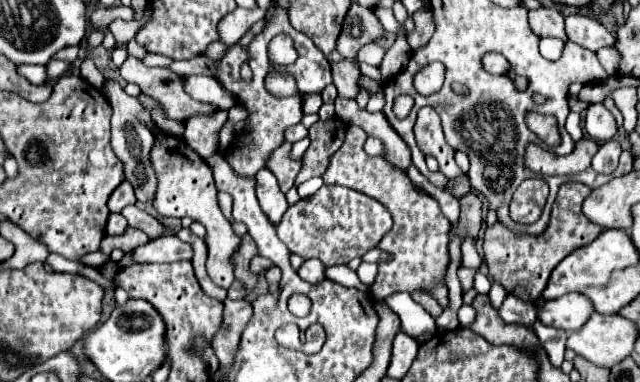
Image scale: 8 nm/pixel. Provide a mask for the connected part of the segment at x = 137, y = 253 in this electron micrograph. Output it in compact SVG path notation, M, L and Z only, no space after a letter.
M175 234L161 236L157 240L149 240L143 246L131 250L131 258L135 264L149 262L175 262L175 260L191 260L193 250L187 242L181 242Z

